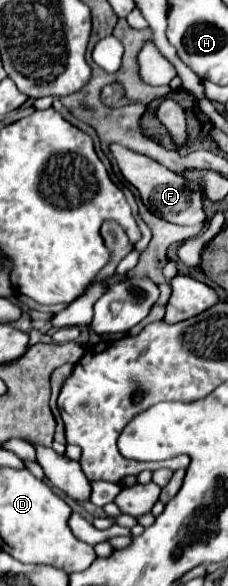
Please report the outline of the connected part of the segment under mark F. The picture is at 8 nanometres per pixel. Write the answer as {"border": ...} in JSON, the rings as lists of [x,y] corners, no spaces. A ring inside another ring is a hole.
{"border":[[[113,145],[111,153],[113,153],[113,157],[121,169],[121,175],[139,191],[141,201],[145,203],[145,207],[151,213],[155,213],[161,219],[175,223],[175,225],[199,225],[205,221],[203,193],[201,193],[199,185],[185,181],[179,173],[173,173],[167,167],[159,165],[157,161],[153,161],[141,153],[129,151],[121,145]]]}

